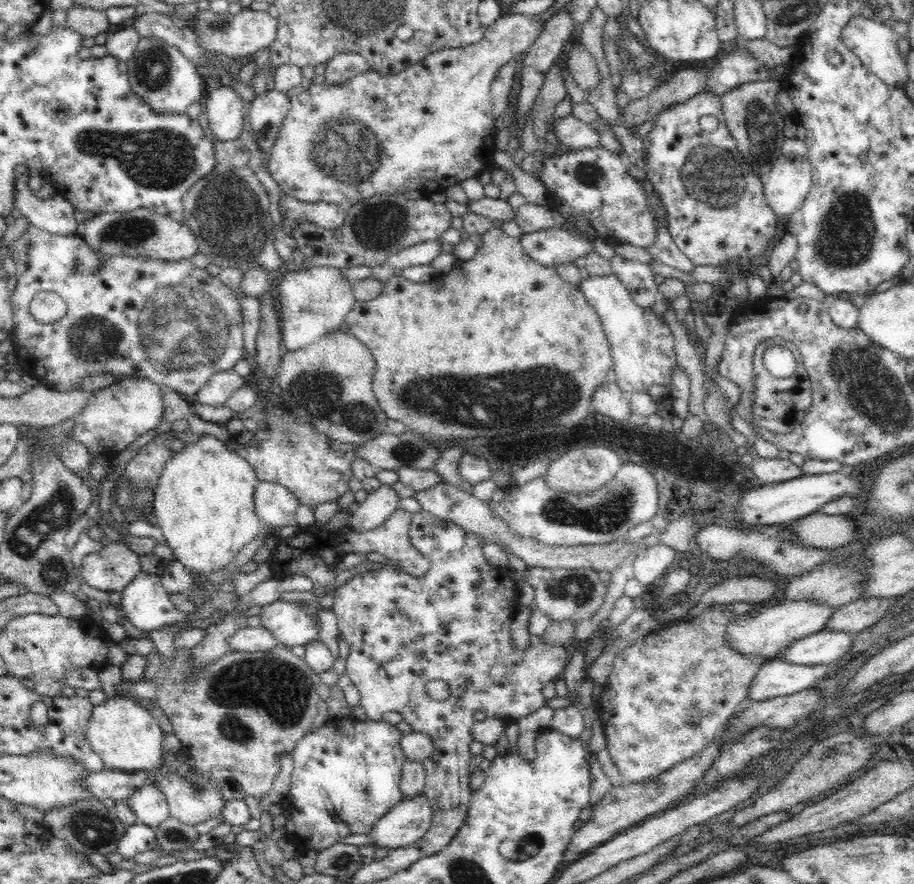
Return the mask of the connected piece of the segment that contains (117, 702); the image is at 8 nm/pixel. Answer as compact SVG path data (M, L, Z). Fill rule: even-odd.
M118 694L93 706L86 736L94 752L100 755L103 766L128 773L152 771L161 764L163 731L148 709L132 698Z

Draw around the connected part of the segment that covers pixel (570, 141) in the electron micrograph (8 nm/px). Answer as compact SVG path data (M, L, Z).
M562 112L552 122L559 142L571 148L600 147L600 136L592 126L573 114Z

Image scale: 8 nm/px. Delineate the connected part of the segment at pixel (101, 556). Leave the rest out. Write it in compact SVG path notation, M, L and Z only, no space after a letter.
M102 529L102 548L88 553L80 562L80 573L86 583L104 592L122 592L140 569L138 555L122 540L109 539Z

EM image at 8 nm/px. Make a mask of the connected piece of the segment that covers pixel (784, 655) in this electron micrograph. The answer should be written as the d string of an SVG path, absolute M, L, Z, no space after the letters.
M818 631L782 648L778 658L804 666L834 663L852 646L854 636L854 633L842 631Z

